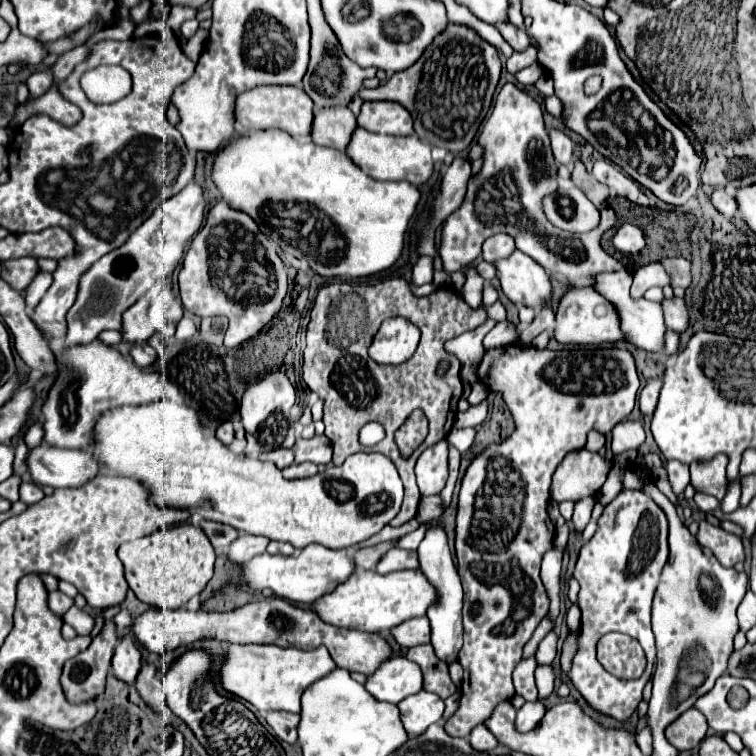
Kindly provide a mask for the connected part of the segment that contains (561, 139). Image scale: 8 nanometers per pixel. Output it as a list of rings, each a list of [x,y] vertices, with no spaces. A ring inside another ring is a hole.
[[[549,130],[549,136],[551,136],[551,148],[553,148],[553,156],[557,164],[569,166],[573,162],[571,160],[571,154],[573,154],[571,138],[563,130]]]

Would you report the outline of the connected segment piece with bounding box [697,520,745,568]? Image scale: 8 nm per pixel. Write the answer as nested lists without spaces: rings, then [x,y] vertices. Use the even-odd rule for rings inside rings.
[[[707,520],[699,524],[697,542],[709,548],[725,568],[733,568],[737,562],[745,562],[745,548],[741,538],[733,532],[725,532],[723,528],[709,524]]]

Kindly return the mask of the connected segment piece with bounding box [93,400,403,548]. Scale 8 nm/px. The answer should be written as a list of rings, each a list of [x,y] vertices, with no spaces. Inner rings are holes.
[[[171,400],[109,410],[103,414],[103,418],[97,420],[95,430],[95,458],[103,462],[107,470],[137,478],[149,486],[151,500],[157,506],[177,506],[191,510],[191,514],[199,514],[205,520],[229,524],[239,532],[263,534],[271,540],[283,540],[295,548],[305,548],[313,542],[327,548],[349,548],[353,544],[365,542],[397,516],[403,502],[403,482],[399,472],[395,470],[395,464],[383,454],[357,452],[349,456],[343,466],[327,466],[323,472],[303,480],[285,480],[281,478],[281,472],[275,464],[233,454],[217,438],[205,438],[195,410]]]

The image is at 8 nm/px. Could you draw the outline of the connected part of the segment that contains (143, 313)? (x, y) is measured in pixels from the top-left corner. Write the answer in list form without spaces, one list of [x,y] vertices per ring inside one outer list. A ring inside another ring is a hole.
[[[139,300],[129,310],[123,312],[121,336],[123,336],[125,342],[131,342],[131,344],[139,342],[139,344],[143,344],[145,340],[149,340],[153,336],[155,330],[149,324],[147,308],[149,308],[149,304],[145,300]]]

